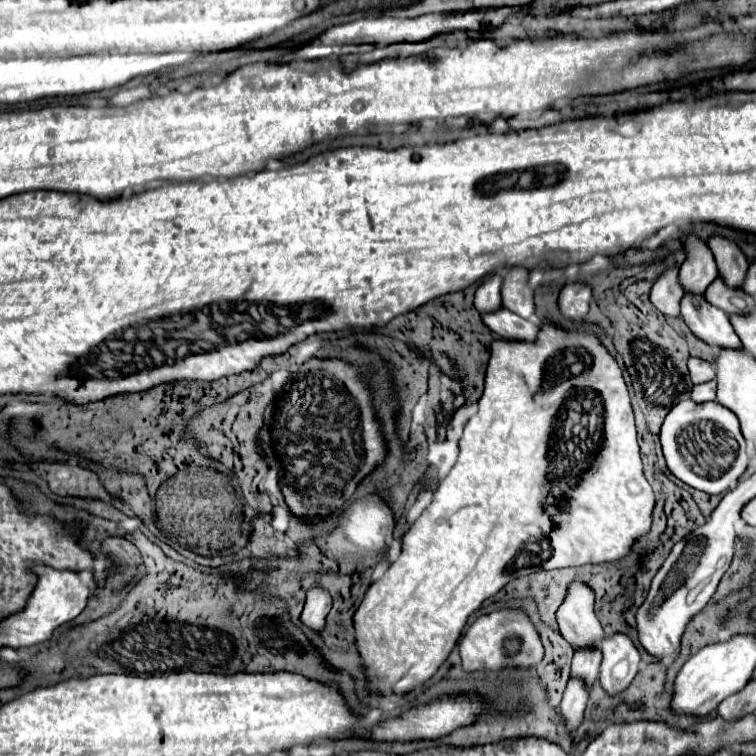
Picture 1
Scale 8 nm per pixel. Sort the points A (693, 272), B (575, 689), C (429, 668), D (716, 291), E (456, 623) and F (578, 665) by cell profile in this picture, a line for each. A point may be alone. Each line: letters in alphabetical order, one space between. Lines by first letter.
A
B
C E
D
F

